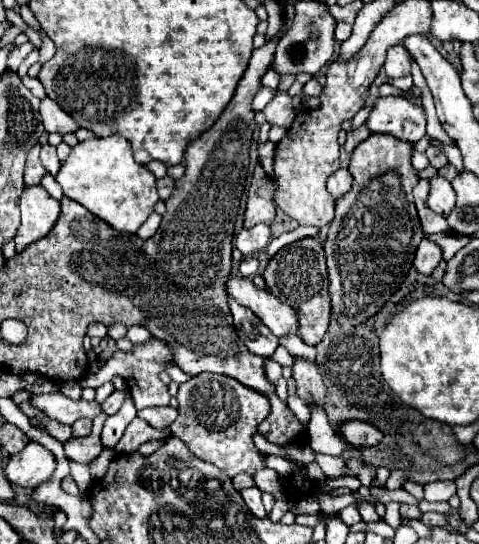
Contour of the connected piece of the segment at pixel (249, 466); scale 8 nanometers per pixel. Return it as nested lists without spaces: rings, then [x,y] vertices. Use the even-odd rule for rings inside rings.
[[[199,373],[179,385],[179,417],[171,423],[171,433],[179,437],[199,459],[217,465],[229,477],[239,473],[255,475],[265,467],[265,455],[255,447],[253,435],[269,415],[271,403],[263,393],[227,375]]]

